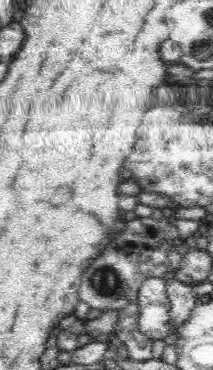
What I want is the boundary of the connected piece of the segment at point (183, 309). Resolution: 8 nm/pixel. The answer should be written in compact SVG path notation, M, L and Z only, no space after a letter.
M172 275L166 277L166 289L170 298L170 319L175 326L181 326L195 308L197 295L191 288L192 285L185 284Z

